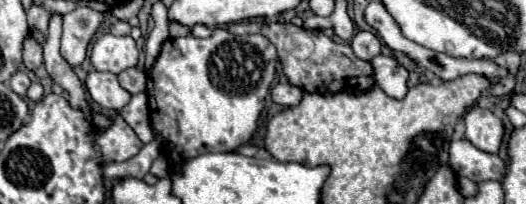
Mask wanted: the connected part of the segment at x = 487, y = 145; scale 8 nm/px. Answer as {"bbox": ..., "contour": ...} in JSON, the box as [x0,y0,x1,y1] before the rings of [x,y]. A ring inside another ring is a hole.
{"bbox":[465,107,503,153],"contour":[[[473,107],[465,115],[465,139],[479,151],[497,153],[503,139],[503,123],[489,109]]]}

